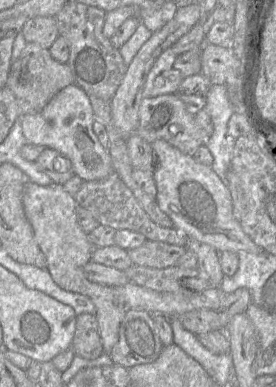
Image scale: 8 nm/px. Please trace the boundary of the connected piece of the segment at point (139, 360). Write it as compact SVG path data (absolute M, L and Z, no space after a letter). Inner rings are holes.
M127 309L119 326L118 341L108 355L114 364L130 369L154 362L163 347L152 314Z

